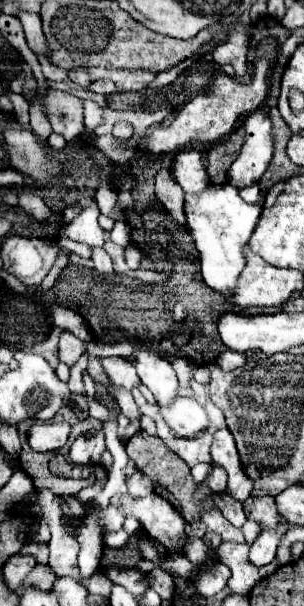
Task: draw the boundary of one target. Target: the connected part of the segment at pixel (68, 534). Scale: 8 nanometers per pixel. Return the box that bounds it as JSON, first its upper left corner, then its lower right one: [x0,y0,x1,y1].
[35,490,79,576]

